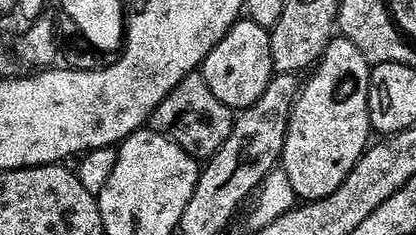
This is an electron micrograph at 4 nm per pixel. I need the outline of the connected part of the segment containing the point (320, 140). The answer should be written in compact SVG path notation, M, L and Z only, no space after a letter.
M335 36L324 48L319 61L306 75L307 82L305 78L300 85L289 112L281 157L281 172L287 177L287 183L293 188L296 199L316 202L332 194L343 183L345 176L349 176L349 172L367 149L373 134L369 120L371 68L372 63L367 62L365 56L361 56L361 48L357 48L357 44L353 44L345 37Z

